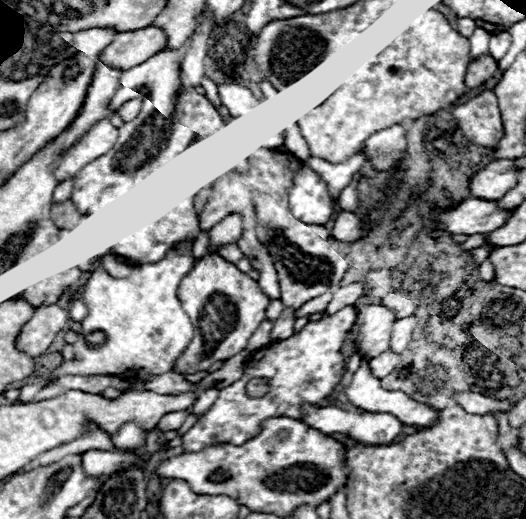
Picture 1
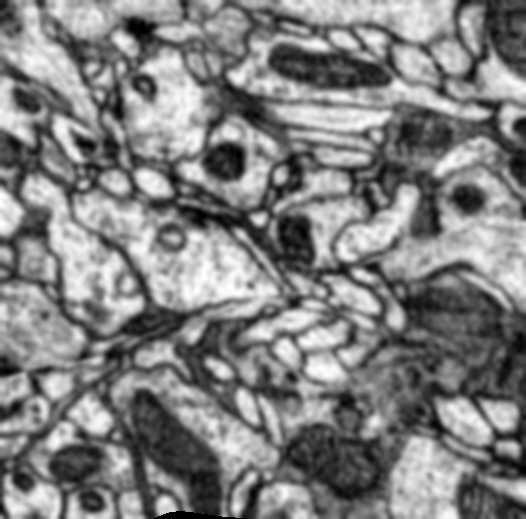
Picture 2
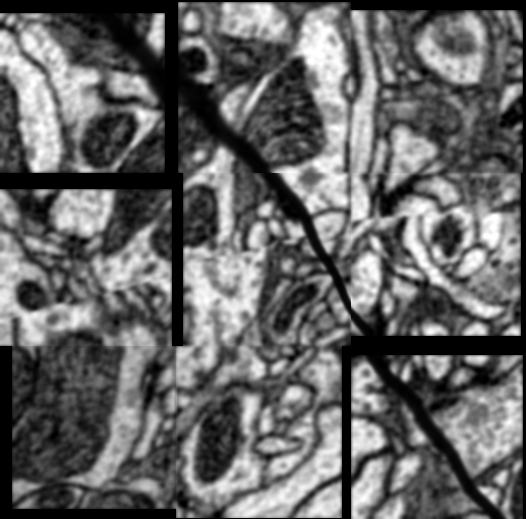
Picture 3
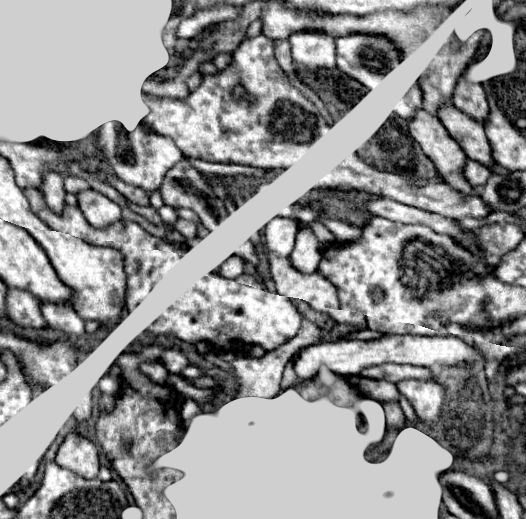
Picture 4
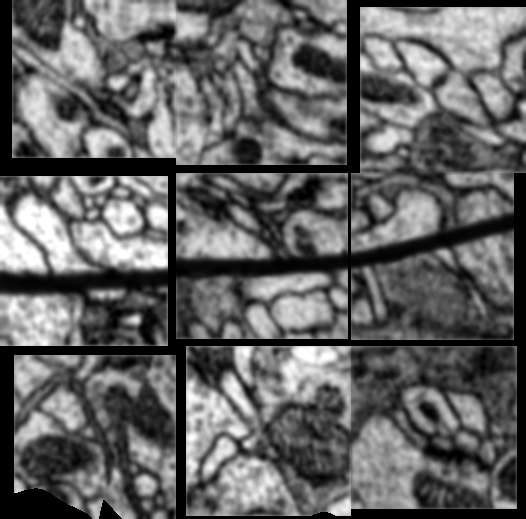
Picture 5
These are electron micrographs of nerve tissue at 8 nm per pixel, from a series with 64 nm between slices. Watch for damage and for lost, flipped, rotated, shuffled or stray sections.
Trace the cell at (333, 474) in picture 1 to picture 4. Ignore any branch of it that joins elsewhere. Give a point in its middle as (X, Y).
(98, 277)

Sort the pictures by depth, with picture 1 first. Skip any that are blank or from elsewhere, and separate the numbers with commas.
1, 2, 5, 4, 3

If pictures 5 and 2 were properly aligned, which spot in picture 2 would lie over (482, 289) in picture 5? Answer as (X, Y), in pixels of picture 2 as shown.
(519, 303)

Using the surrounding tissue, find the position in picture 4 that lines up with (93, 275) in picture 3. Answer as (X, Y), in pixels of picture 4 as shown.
(249, 43)

